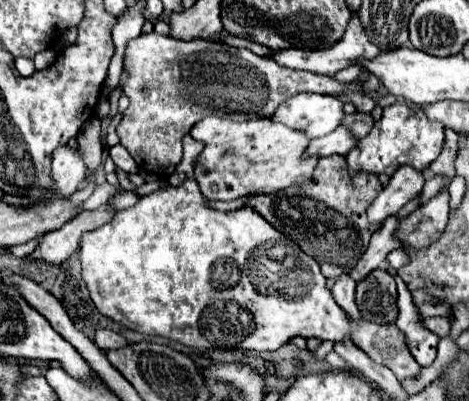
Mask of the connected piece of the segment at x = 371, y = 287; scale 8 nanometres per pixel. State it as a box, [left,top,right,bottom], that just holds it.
[357,271,397,323]

